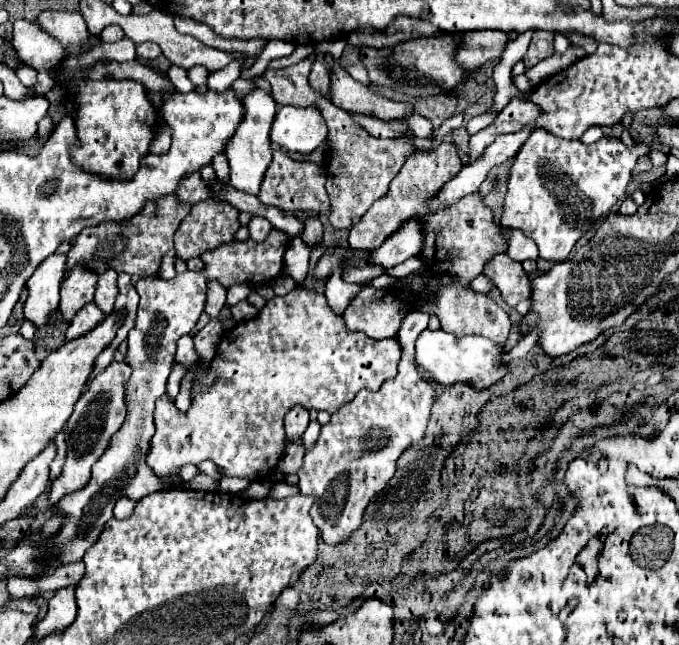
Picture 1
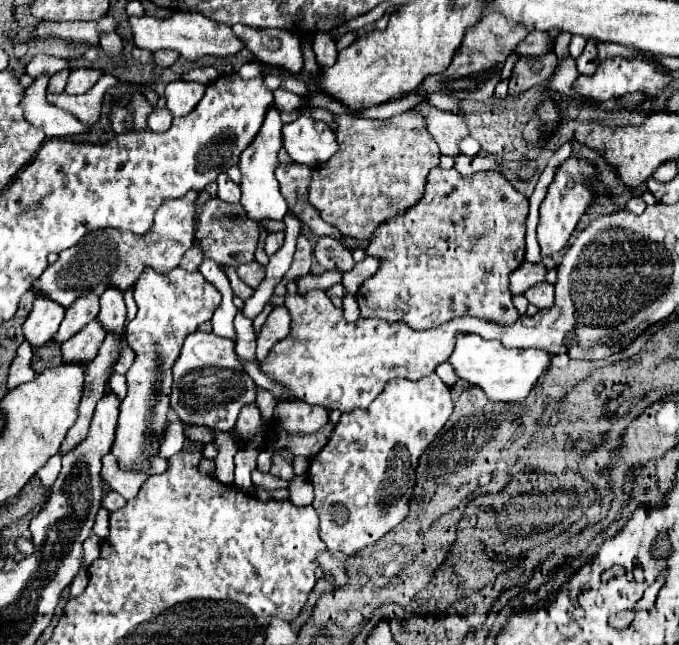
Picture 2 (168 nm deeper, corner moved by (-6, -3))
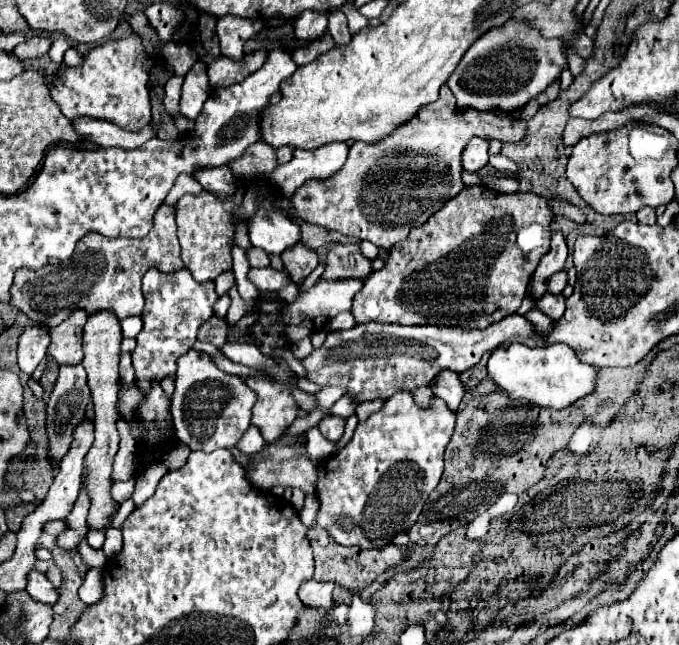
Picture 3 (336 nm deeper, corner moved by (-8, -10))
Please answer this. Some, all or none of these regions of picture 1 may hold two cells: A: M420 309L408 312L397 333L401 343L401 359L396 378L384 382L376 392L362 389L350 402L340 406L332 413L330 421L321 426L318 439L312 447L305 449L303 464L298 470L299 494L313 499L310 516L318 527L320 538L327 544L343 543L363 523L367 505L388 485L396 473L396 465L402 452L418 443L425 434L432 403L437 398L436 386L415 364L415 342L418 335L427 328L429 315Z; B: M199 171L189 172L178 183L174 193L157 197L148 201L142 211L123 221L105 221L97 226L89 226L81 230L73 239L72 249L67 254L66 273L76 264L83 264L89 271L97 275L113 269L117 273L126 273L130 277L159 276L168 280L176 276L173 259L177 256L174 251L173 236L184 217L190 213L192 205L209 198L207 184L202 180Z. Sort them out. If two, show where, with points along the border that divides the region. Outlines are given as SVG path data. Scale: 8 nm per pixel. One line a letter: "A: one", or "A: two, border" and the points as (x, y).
A: one
B: two, border (173, 249), (166, 251), (160, 258), (157, 274)

